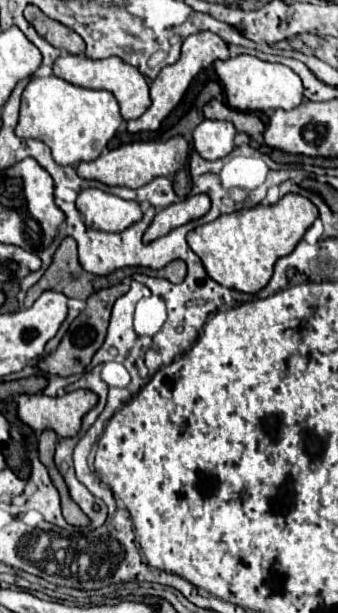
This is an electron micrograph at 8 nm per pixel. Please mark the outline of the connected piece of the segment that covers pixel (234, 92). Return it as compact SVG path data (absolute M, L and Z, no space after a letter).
M243 54L229 60L215 62L217 76L223 84L227 104L233 110L241 112L267 112L267 110L293 110L303 102L303 84L301 78L283 64L269 64L255 56Z

